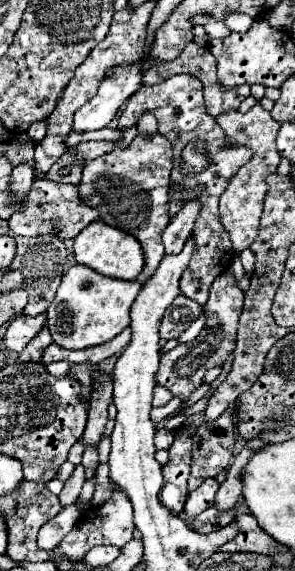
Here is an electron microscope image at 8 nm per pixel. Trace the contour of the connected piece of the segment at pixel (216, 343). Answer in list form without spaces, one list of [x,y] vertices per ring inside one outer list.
[[[227,270],[223,272],[219,278],[215,278],[211,292],[209,292],[209,300],[205,304],[205,310],[209,312],[207,324],[201,330],[201,334],[187,344],[179,344],[177,348],[169,350],[169,352],[161,352],[161,362],[159,362],[159,370],[155,374],[155,384],[157,386],[165,386],[169,388],[169,392],[177,398],[181,398],[181,402],[185,402],[203,382],[203,374],[225,362],[227,354],[235,348],[235,336],[237,336],[237,320],[243,308],[243,292],[239,290],[233,274]]]

